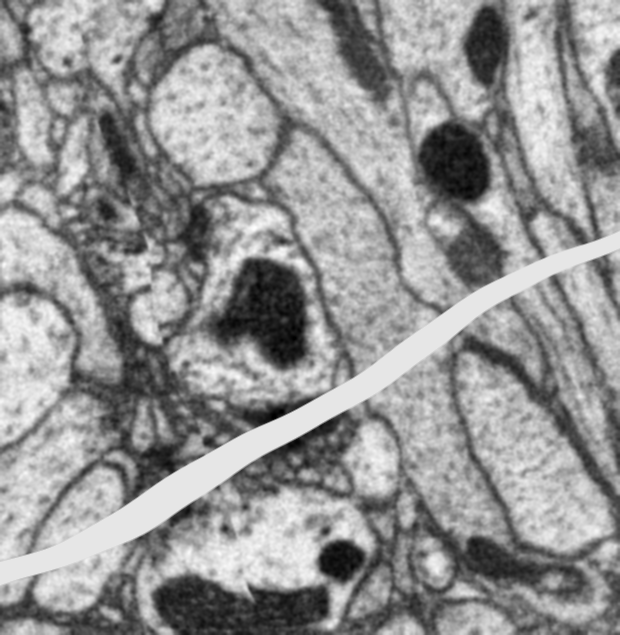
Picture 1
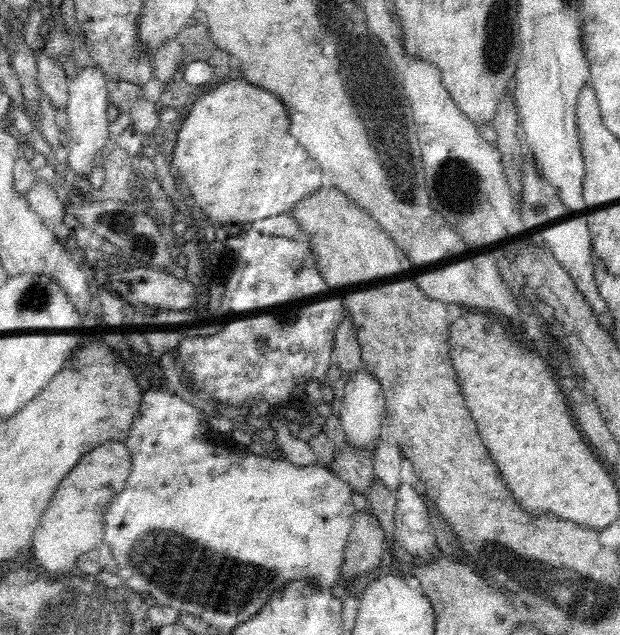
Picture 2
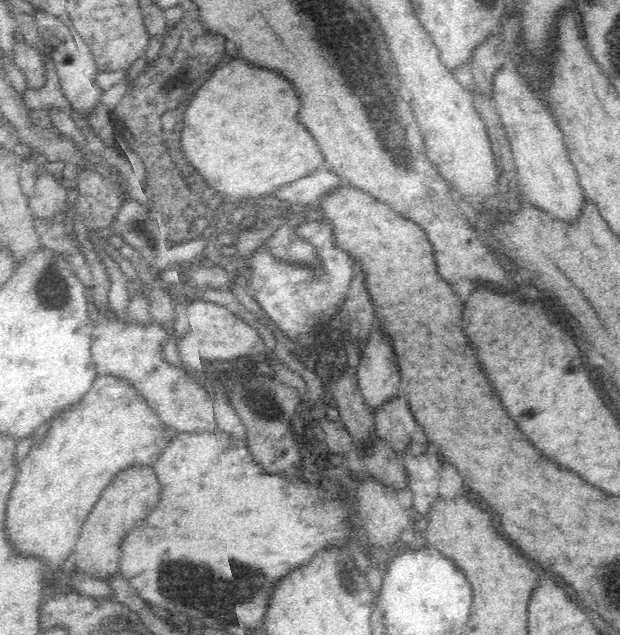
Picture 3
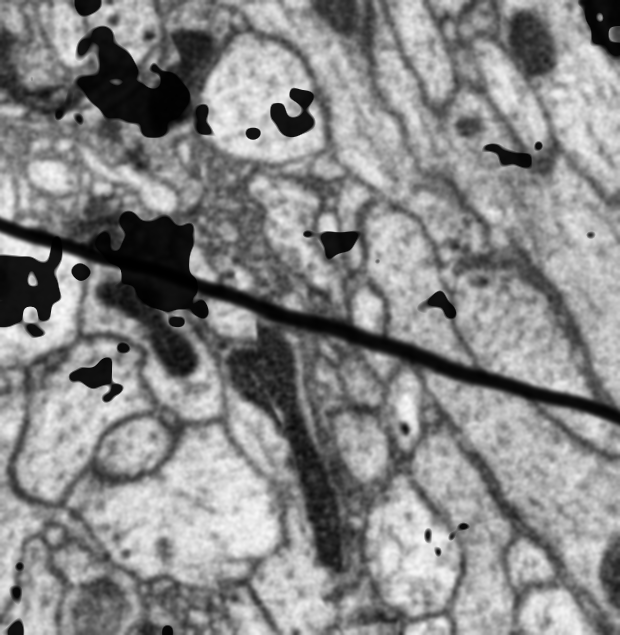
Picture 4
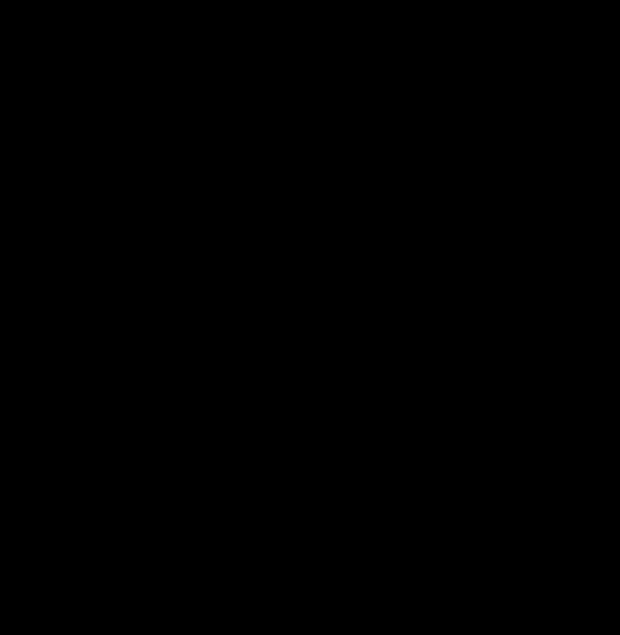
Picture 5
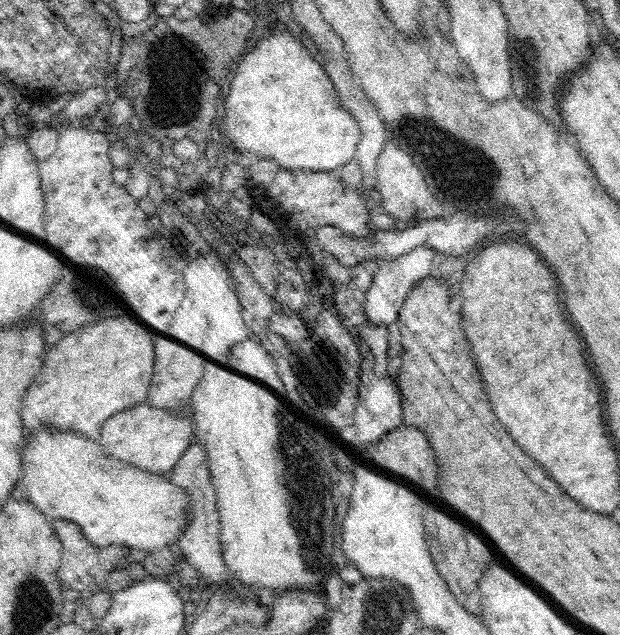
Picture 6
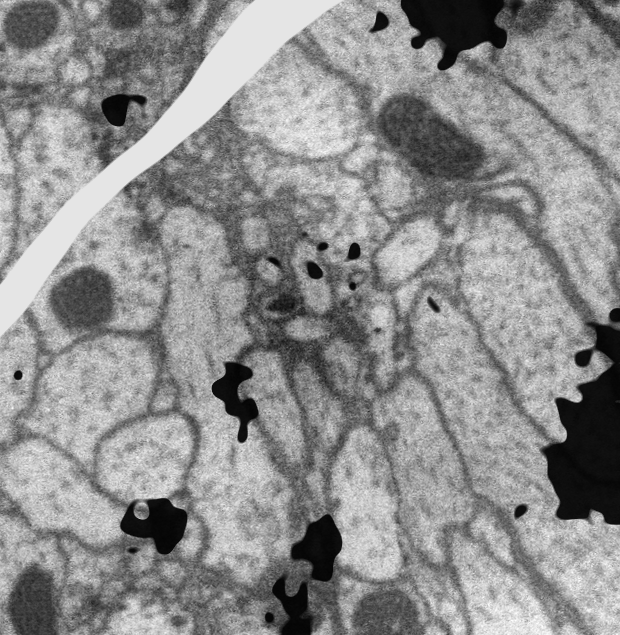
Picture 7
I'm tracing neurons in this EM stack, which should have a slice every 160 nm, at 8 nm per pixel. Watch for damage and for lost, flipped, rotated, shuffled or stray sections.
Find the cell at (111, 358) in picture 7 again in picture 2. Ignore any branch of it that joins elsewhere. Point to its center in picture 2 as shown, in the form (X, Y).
(5, 486)

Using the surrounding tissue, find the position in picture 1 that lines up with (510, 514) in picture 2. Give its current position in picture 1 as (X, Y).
(514, 523)

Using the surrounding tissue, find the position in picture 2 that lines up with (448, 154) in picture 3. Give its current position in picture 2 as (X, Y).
(453, 187)

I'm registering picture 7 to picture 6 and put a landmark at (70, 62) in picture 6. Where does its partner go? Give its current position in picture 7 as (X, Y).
(34, 56)

